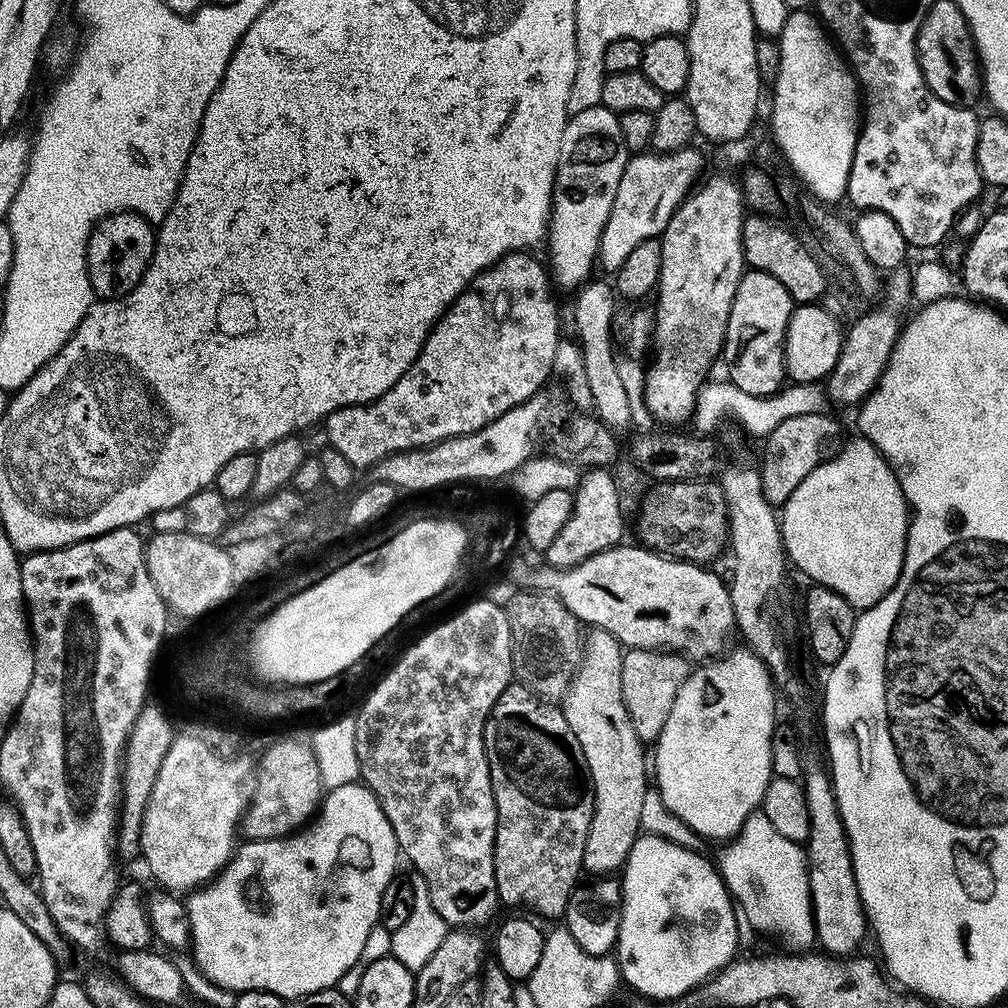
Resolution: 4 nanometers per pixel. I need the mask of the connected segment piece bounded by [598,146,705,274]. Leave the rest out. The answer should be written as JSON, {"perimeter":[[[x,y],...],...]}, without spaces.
{"perimeter":[[[696,146],[677,152],[645,150],[633,155],[622,174],[622,182],[618,182],[618,194],[614,194],[614,206],[610,206],[610,218],[606,218],[606,226],[602,230],[599,267],[604,267],[608,274],[614,274],[634,251],[634,246],[660,237],[674,210],[678,210],[678,206],[705,175],[703,172],[704,156]]]}

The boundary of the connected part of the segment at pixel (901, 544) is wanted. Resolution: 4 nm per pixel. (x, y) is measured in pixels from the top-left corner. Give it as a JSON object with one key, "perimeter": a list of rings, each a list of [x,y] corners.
{"perimeter":[[[863,438],[855,439],[849,439],[836,455],[822,461],[814,470],[810,470],[810,474],[806,474],[806,478],[802,478],[798,490],[794,490],[787,502],[782,506],[782,511],[779,513],[778,519],[780,521],[780,536],[784,539],[784,550],[787,559],[795,567],[797,564],[812,579],[811,583],[813,585],[834,590],[836,594],[842,594],[842,598],[846,598],[846,602],[850,602],[852,608],[863,610],[872,608],[880,601],[895,586],[902,574],[904,555],[906,554],[906,546],[908,545],[910,509],[908,507],[908,501],[904,499],[904,492],[900,489],[900,483],[897,482],[896,476],[892,473],[891,466],[885,462],[884,455],[869,440]]]}

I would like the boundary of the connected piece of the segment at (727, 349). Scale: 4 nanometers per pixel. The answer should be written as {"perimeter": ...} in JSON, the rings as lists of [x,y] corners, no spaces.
{"perimeter":[[[745,271],[730,306],[722,349],[722,361],[728,367],[727,379],[738,390],[755,396],[772,396],[785,387],[784,343],[793,307],[792,295],[778,278],[770,278],[765,272]]]}

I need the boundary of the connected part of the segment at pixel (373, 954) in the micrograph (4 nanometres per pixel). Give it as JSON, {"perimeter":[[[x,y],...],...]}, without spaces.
{"perimeter":[[[413,875],[411,882],[414,886],[414,911],[411,912],[410,919],[402,925],[402,930],[393,933],[379,923],[372,927],[370,935],[366,938],[366,946],[362,946],[362,954],[358,954],[358,962],[354,962],[354,966],[350,966],[350,970],[346,970],[346,974],[342,974],[338,985],[342,995],[349,998],[355,997],[366,970],[370,970],[370,966],[374,962],[378,962],[378,958],[386,958],[391,953],[398,962],[402,962],[402,966],[415,970],[426,966],[426,962],[433,956],[434,950],[438,950],[446,931],[444,919],[440,917],[438,910],[434,910],[424,879],[421,876]]]}

